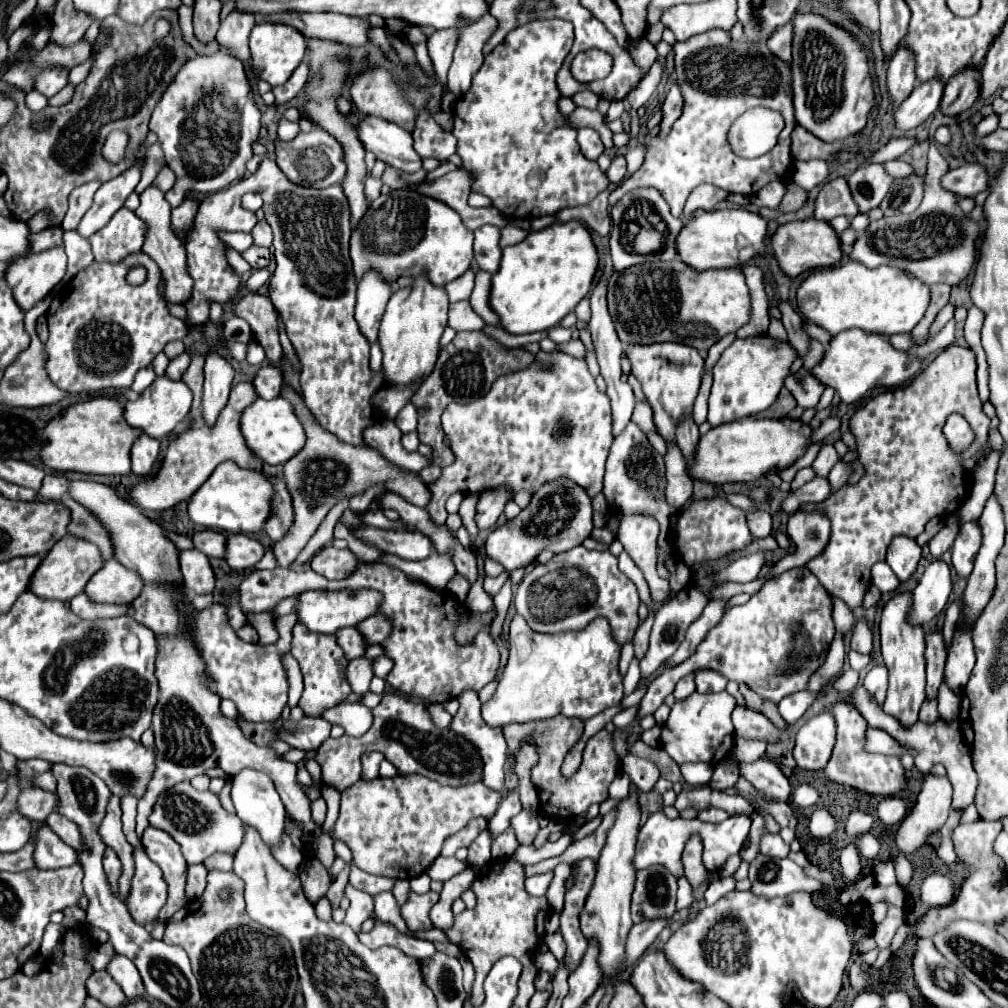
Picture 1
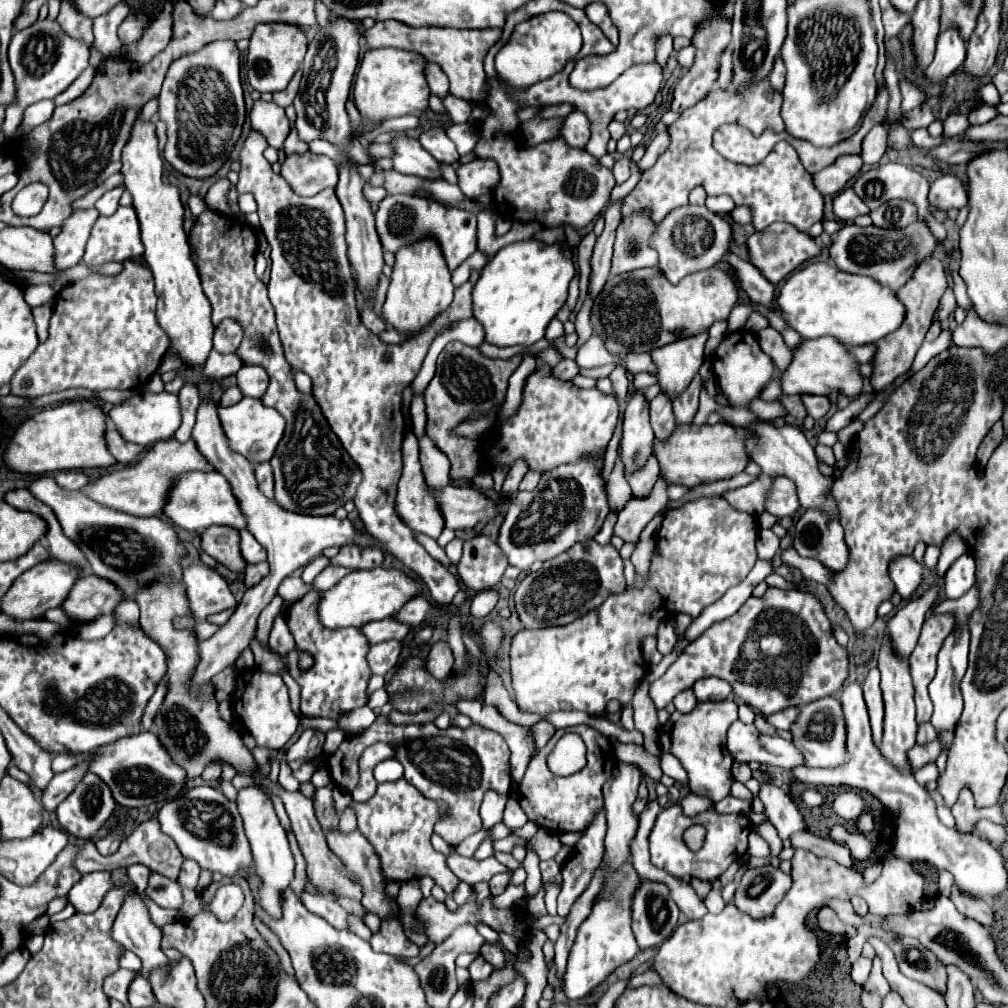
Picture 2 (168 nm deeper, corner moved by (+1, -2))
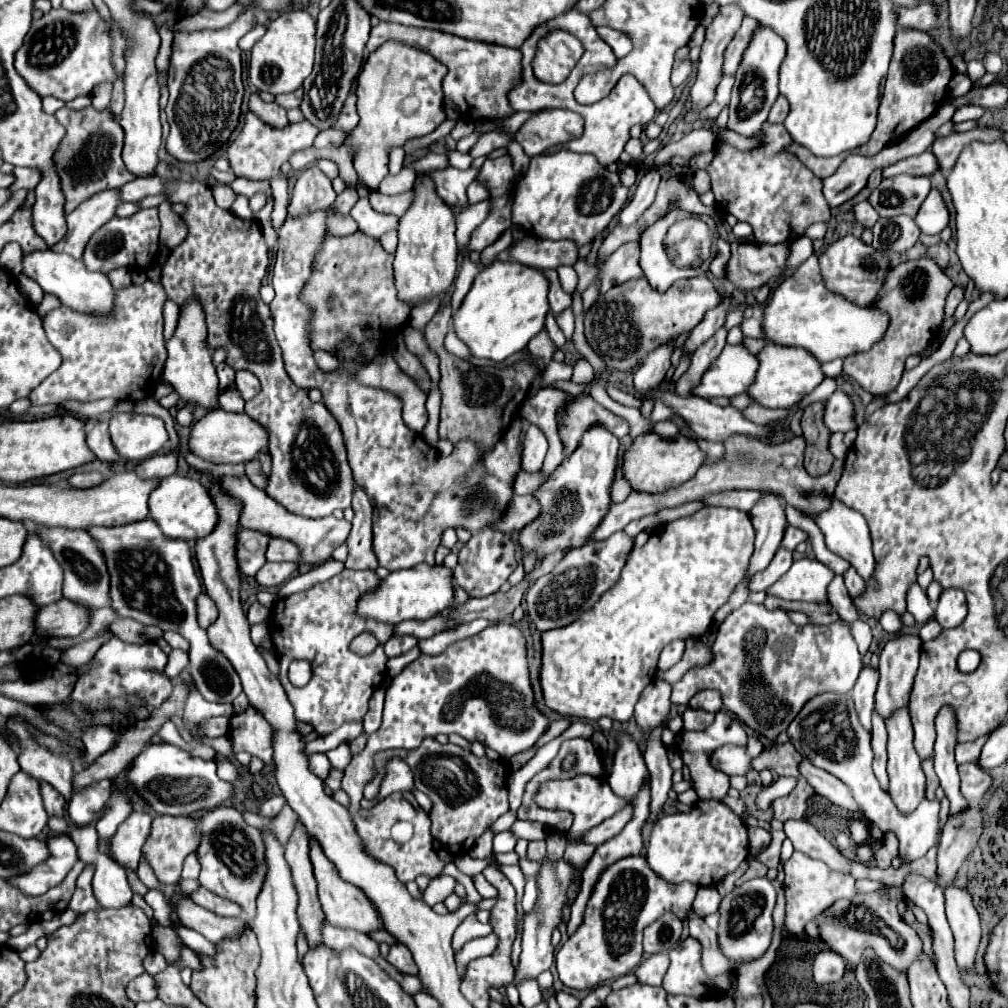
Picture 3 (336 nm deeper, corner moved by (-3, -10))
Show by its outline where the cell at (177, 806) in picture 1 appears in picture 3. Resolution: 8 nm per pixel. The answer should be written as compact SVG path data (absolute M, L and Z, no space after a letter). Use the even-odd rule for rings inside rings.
M215 807L205 811L197 823L199 847L195 855L201 865L199 881L205 889L231 899L243 907L245 919L255 919L255 897L261 891L265 879L265 847L259 829L247 825L241 813L233 807Z

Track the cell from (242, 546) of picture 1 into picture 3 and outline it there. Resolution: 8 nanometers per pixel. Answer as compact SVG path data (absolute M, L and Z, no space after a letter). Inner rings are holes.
M271 539L265 551L267 561L295 561L299 557L299 551L293 543L285 541L285 539Z

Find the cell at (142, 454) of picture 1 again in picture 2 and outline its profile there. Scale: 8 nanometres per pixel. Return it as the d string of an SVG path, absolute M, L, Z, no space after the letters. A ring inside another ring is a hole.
M107 417L105 443L107 443L107 449L111 451L111 455L115 457L115 461L121 463L121 465L131 463L137 455L141 455L141 453L145 451L143 447L135 447L135 443L127 443L127 441L119 435L119 431L115 431L115 425L111 423L109 417Z

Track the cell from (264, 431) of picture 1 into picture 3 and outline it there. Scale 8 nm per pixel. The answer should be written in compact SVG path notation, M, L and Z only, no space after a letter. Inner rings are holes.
M215 409L191 427L189 449L191 453L213 463L245 465L253 459L259 459L259 453L267 451L267 429L247 413L227 413L223 409Z

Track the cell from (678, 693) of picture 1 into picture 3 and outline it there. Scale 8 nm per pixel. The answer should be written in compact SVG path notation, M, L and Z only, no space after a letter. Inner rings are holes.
M687 707L687 711L683 713L683 721L685 721L685 727L687 727L687 729L691 729L691 731L701 731L701 729L705 729L705 727L711 725L713 713Z

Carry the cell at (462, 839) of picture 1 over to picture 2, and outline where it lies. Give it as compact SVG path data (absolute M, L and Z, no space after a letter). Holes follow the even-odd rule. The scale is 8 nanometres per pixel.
M379 715L377 721L365 733L351 737L351 741L343 741L337 753L329 757L329 771L333 783L347 791L353 791L359 783L359 757L369 745L377 741L383 741L395 749L397 759L405 767L405 779L411 785L415 785L427 799L447 805L445 817L435 823L435 833L439 833L453 847L481 829L479 805L483 801L485 791L493 789L497 793L507 795L511 789L509 747L499 733L483 729L479 725L471 725L467 729L439 729L435 727L435 723L391 725L383 715Z

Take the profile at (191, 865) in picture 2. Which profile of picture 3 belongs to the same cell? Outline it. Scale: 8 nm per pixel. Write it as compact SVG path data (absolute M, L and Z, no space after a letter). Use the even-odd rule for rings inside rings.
M191 853L187 859L185 859L185 865L183 865L183 879L197 879L199 877L199 861L197 857Z

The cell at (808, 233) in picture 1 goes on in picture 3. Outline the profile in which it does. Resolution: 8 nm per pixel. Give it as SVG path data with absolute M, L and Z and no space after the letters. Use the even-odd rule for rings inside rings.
M735 241L731 243L731 259L727 263L727 279L733 287L757 291L773 279L781 277L789 259L789 245L763 245Z

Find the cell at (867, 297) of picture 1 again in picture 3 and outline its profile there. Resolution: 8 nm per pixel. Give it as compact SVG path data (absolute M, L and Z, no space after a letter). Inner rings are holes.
M811 255L793 275L785 277L765 303L763 329L769 341L787 347L803 347L821 363L845 359L859 351L869 351L887 331L889 315L875 307L859 307L843 295L827 291L819 261Z

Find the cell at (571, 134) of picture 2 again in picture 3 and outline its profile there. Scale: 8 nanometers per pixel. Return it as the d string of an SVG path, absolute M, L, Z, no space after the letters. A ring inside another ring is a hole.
M545 109L537 111L517 133L515 139L521 143L529 157L541 155L549 147L569 143L583 135L583 117L567 109Z

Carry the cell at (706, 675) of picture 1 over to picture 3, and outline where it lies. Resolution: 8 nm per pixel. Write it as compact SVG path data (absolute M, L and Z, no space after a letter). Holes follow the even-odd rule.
M715 689L699 691L699 695L695 695L695 697L689 701L689 705L695 707L695 709L709 711L709 713L717 713L719 709L723 709L721 695L719 695L719 691L715 691Z

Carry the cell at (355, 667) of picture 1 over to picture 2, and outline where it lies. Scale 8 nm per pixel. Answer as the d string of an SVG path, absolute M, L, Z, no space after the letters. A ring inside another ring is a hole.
M395 639L373 645L367 655L367 663L371 667L371 673L385 675L387 671L391 671L399 661L401 649L403 649L403 641L395 641Z

